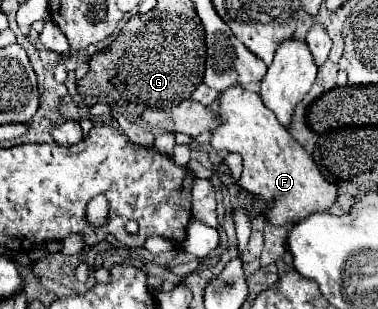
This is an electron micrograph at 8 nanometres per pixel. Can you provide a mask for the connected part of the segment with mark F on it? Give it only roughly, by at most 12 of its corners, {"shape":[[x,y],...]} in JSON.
{"shape":[[242,85],[220,95],[216,151],[290,225],[328,211],[336,185]]}

